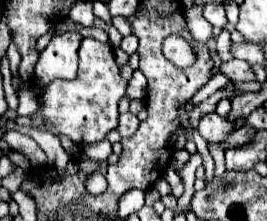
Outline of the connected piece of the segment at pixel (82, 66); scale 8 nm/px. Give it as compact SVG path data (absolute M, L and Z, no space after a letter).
M83 38L79 48L79 74L75 80L53 80L39 94L39 110L31 114L31 128L67 136L77 146L85 148L103 140L117 128L119 100L125 96L127 80L121 78L111 44L101 44L95 38Z

